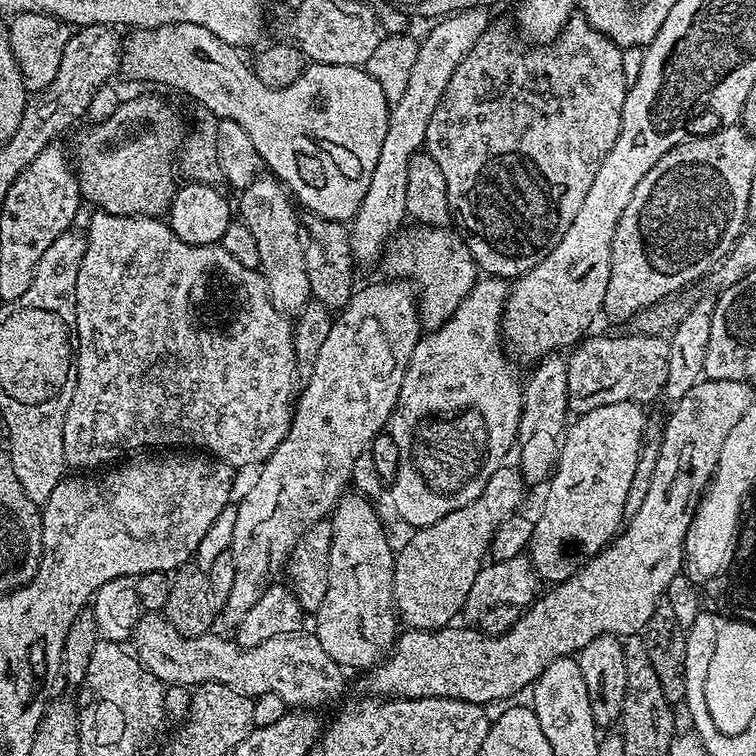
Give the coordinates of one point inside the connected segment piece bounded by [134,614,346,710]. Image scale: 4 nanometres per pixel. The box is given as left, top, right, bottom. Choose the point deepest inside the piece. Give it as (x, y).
(295, 667)

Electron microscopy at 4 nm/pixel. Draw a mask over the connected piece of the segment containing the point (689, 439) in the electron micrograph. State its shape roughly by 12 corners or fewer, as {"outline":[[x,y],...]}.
{"outline":[[747,380],[675,401],[638,514],[506,634],[404,630],[384,698],[491,706],[594,638],[643,633]]}

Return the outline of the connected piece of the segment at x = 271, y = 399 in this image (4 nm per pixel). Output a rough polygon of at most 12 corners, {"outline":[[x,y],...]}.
{"outline":[[99,210],[64,463],[193,444],[240,470],[292,425],[268,282]]}

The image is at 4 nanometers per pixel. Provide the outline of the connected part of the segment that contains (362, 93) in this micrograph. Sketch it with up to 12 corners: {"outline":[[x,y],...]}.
{"outline":[[206,26],[127,33],[120,72],[250,134],[267,171],[351,221],[390,102],[363,67],[268,88]]}

